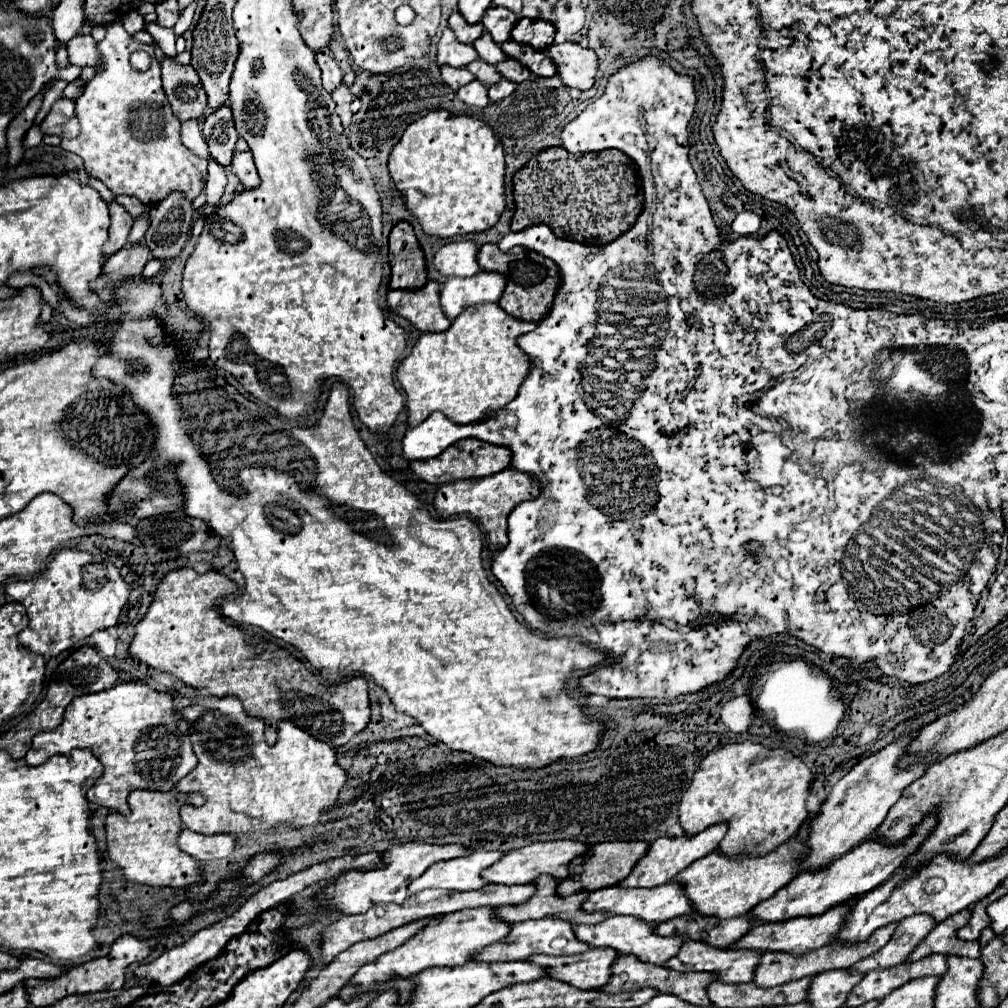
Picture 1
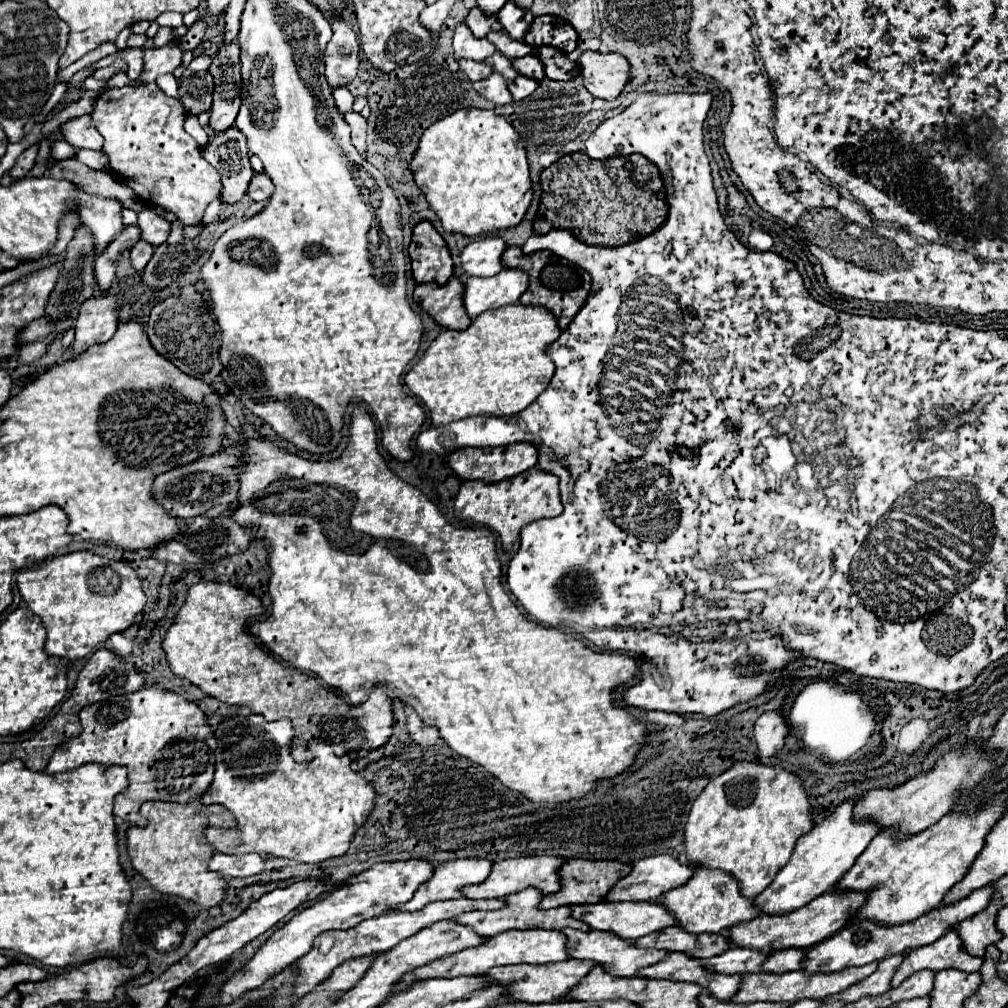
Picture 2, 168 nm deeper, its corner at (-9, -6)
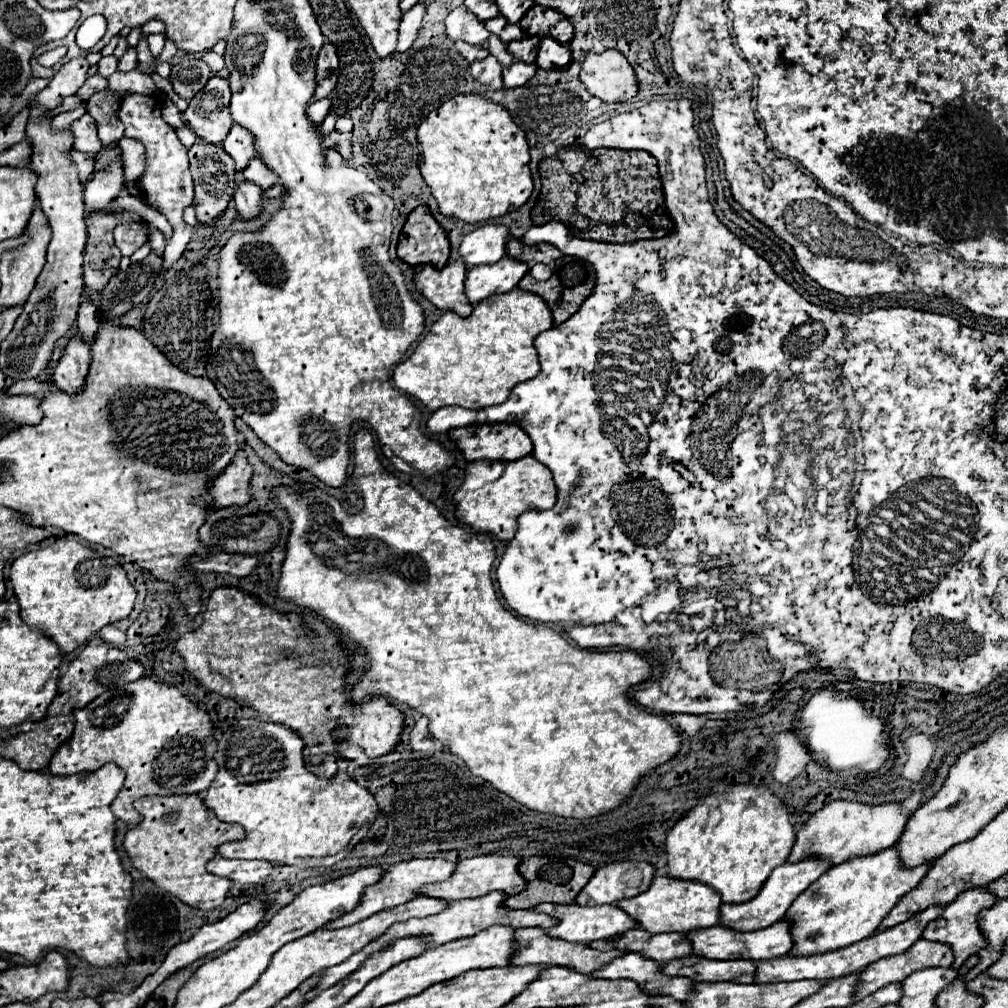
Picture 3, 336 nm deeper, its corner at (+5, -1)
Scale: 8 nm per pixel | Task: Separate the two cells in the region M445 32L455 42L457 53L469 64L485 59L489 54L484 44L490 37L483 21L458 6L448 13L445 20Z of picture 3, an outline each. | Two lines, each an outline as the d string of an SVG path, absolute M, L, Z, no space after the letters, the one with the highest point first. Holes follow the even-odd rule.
M458 6L448 13L445 20L445 32L453 42L465 41L470 45L480 46L483 46L491 35L484 27L483 21L463 6Z
M455 41L457 53L469 64L485 59L489 54L485 46L470 45L465 41Z

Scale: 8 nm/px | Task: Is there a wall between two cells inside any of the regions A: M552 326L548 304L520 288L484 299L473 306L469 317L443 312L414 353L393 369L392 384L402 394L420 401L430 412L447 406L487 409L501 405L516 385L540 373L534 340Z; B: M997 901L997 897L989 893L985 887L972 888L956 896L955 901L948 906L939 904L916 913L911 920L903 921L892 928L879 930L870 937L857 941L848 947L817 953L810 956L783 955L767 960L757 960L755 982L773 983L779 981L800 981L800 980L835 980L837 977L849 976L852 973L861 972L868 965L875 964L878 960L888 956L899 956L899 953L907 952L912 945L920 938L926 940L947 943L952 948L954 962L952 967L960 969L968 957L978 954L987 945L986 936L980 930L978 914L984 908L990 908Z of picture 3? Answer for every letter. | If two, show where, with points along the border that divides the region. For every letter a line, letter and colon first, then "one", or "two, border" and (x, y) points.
A: one
B: two, border (945, 906), (942, 912), (923, 929), (922, 937)

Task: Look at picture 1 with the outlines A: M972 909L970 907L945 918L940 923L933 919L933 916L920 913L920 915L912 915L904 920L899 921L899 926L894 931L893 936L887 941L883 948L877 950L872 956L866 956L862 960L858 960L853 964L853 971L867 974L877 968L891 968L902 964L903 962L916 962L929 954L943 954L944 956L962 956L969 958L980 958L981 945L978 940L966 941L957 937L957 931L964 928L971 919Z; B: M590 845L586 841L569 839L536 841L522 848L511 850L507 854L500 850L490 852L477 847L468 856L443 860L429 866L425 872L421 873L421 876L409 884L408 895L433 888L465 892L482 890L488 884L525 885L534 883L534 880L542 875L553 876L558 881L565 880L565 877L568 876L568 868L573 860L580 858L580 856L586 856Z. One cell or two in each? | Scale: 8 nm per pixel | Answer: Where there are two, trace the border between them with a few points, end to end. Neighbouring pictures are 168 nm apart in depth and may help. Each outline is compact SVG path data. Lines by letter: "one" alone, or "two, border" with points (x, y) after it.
A: two, border (938, 923), (905, 958), (906, 960)
B: two, border (504, 854), (481, 873), (488, 883)

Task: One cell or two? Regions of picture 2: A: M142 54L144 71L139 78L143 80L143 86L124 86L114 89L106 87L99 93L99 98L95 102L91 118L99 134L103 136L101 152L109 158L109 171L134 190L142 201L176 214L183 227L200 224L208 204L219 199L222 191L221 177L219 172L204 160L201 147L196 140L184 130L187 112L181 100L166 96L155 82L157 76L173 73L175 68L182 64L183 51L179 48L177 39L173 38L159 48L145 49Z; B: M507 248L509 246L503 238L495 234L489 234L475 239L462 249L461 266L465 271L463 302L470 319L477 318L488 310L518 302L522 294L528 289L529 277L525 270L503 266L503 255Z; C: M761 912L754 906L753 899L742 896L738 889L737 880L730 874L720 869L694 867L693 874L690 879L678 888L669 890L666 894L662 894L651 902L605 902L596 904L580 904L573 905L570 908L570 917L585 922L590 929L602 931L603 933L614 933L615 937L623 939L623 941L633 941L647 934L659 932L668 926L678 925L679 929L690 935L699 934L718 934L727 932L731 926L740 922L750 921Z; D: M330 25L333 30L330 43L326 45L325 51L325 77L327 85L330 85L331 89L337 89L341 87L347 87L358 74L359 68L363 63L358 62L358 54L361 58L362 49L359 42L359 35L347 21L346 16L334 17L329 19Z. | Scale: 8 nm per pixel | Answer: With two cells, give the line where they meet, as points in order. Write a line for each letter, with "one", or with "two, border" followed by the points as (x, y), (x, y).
A: one
B: two, border (504, 268), (498, 273), (489, 276), (465, 276)
C: two, border (652, 902), (660, 904), (670, 914), (675, 924)
D: one

